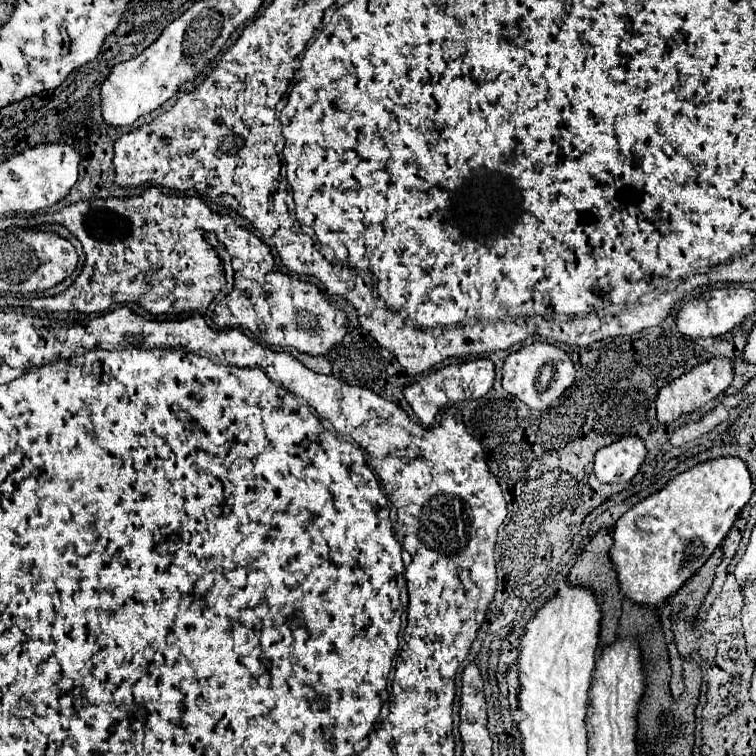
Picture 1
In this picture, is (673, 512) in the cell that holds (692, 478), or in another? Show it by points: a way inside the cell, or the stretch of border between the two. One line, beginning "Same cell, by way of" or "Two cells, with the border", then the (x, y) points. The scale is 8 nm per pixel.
Same cell, by way of (681, 495)

